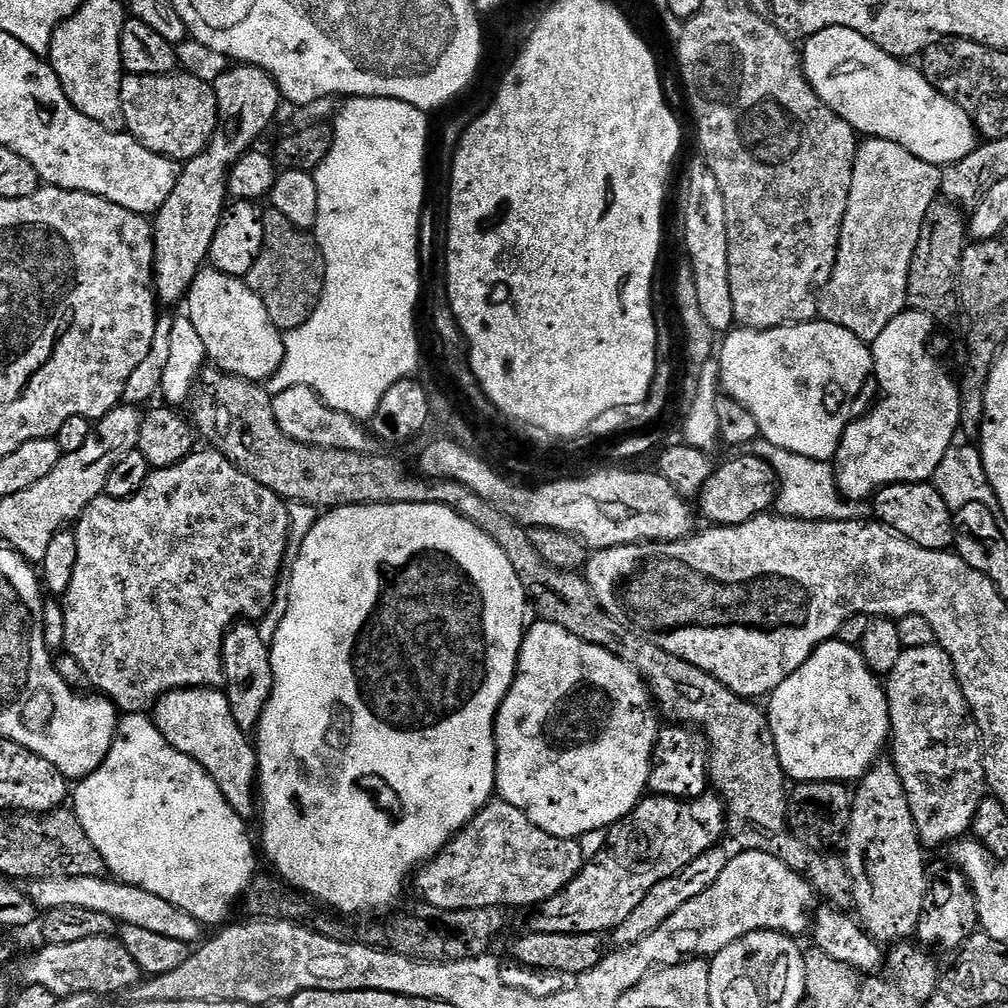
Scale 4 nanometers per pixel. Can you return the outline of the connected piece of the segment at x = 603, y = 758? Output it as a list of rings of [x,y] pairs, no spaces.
[[[537,622],[525,631],[524,641],[520,647],[520,661],[516,663],[516,676],[512,679],[512,685],[508,691],[508,697],[502,702],[502,706],[496,715],[496,792],[499,799],[510,802],[510,806],[518,806],[518,810],[522,810],[522,814],[526,814],[526,818],[530,818],[530,822],[534,822],[542,830],[546,830],[546,834],[554,834],[558,838],[566,838],[574,840],[585,836],[587,832],[602,832],[611,829],[613,826],[628,819],[628,815],[635,810],[636,805],[645,799],[648,792],[648,779],[650,778],[650,770],[652,769],[652,752],[656,749],[656,737],[660,735],[661,725],[658,721],[658,712],[654,707],[651,692],[644,679],[640,677],[639,672],[635,668],[631,668],[626,662],[622,662],[622,658],[618,658],[614,654],[610,654],[606,650],[602,650],[602,646],[594,646],[590,642],[582,642],[582,638],[578,638],[574,634],[570,634],[566,630],[562,630],[562,626],[557,624],[549,624],[547,622]]]

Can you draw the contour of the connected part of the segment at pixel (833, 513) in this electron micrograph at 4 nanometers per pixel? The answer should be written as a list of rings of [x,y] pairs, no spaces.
[[[760,442],[755,445],[755,455],[758,455],[771,464],[776,471],[778,481],[778,495],[774,505],[775,511],[782,516],[788,516],[791,520],[858,520],[867,521],[870,516],[870,508],[867,503],[845,500],[840,494],[840,487],[836,481],[836,469],[831,463],[814,458],[806,458],[802,454],[794,454],[774,446],[771,442]]]

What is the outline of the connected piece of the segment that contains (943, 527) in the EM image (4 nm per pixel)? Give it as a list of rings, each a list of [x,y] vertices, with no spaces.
[[[931,483],[888,484],[874,497],[874,516],[885,528],[892,529],[910,542],[926,550],[943,552],[954,544],[952,517],[954,512],[948,508],[938,490]]]

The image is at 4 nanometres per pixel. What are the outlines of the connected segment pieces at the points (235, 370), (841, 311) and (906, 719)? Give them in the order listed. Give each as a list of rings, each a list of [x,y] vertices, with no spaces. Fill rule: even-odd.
[[[215,270],[196,275],[186,297],[186,315],[198,330],[207,359],[229,376],[267,382],[284,365],[284,336],[274,326],[262,298],[248,288],[243,279]]]
[[[868,138],[857,147],[850,198],[846,202],[846,218],[838,242],[838,258],[834,262],[834,274],[830,274],[830,282],[820,294],[819,319],[850,330],[859,340],[871,342],[908,308],[910,262],[922,234],[922,222],[926,222],[930,206],[937,203],[941,195],[940,183],[941,169],[937,165],[910,154],[910,150],[894,142]]]
[[[931,644],[921,648],[905,648],[898,666],[886,677],[888,713],[892,723],[890,733],[890,759],[895,764],[910,802],[910,814],[914,814],[914,826],[925,849],[951,845],[969,835],[978,806],[986,795],[984,778],[984,750],[980,728],[968,708],[960,689],[952,659],[944,649]]]

